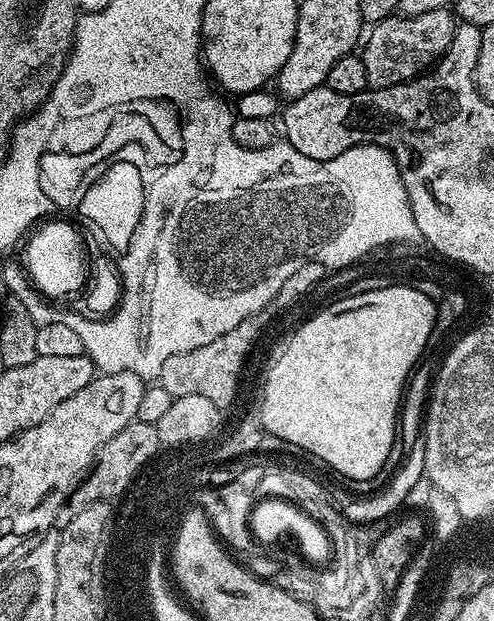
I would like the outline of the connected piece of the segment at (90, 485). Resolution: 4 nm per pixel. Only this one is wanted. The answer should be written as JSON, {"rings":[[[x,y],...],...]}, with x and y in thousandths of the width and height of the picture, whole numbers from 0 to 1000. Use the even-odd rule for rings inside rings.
{"rings":[[[271,676],[255,689],[241,692],[241,699],[233,699],[233,705],[219,709],[196,726],[196,736],[188,739],[180,758],[172,762],[164,778],[148,787],[146,795],[132,807],[130,818],[119,821],[113,849],[132,850],[136,841],[144,841],[144,834],[152,828],[160,828],[160,821],[168,821],[168,815],[241,792],[245,786],[253,784],[255,773],[261,773],[285,742],[296,742],[296,736],[304,736],[318,720],[322,720],[322,699],[316,683],[291,683]]]}

